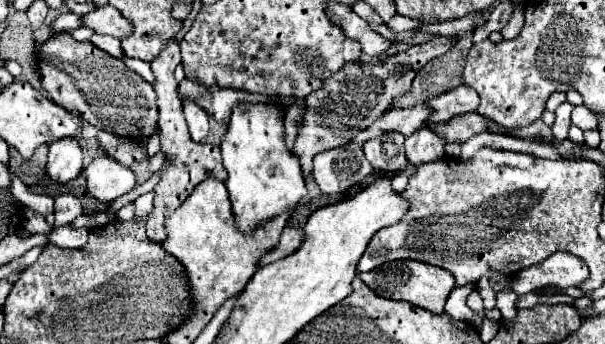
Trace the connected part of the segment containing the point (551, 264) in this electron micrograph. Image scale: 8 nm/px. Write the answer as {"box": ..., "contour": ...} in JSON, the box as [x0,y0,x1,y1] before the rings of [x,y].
{"box":[510,252,588,296],"contour":[[[558,252],[546,258],[542,264],[524,268],[514,276],[510,288],[518,296],[524,296],[528,292],[546,288],[546,286],[558,286],[558,288],[570,288],[578,286],[582,280],[586,280],[588,268],[578,260],[576,256],[570,256],[568,252]]]}

